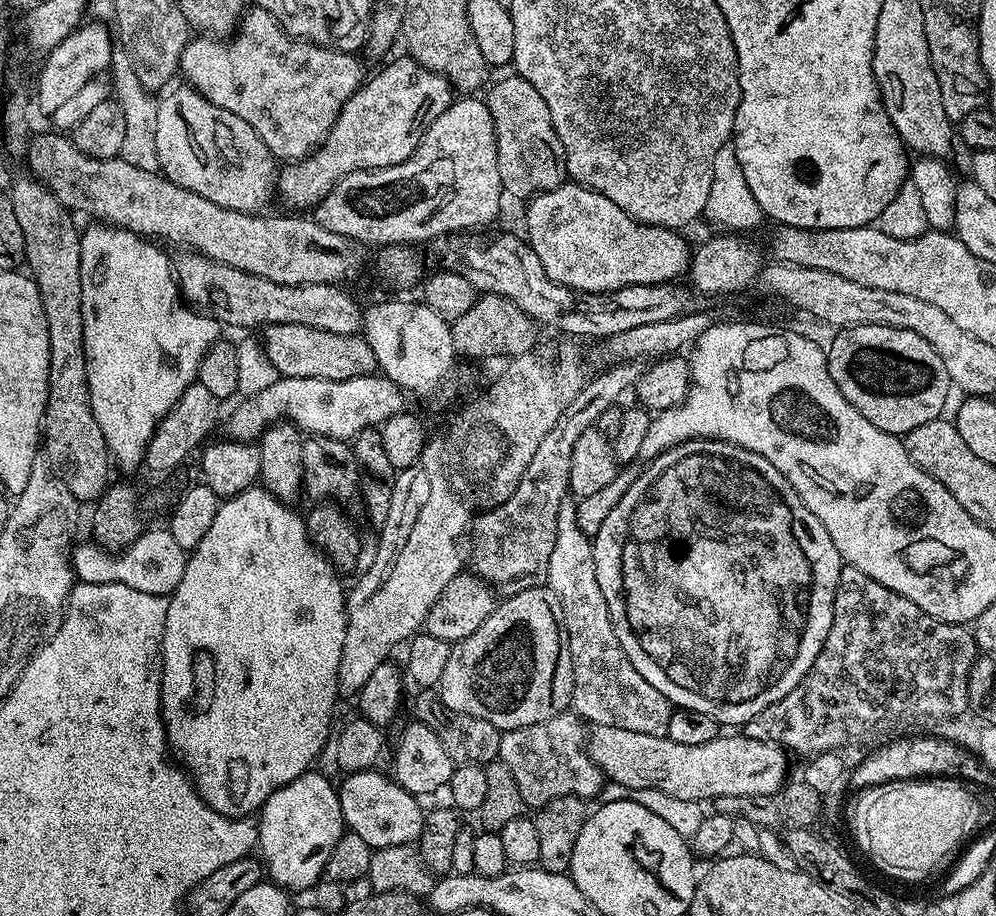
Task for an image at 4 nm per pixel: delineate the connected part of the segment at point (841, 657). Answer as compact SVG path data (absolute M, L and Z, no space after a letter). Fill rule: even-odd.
M847 566L841 567L840 581L834 594L834 618L830 622L830 634L826 634L826 642L822 646L818 658L814 658L810 670L804 675L798 687L790 690L790 694L786 694L778 702L766 706L766 710L754 714L754 718L750 718L747 724L743 725L743 735L755 740L768 740L772 744L779 744L789 753L797 752L798 755L804 756L803 758L811 758L819 752L835 752L843 749L843 744L848 744L851 740L862 739L871 728L876 728L879 724L886 723L887 720L951 721L955 718L954 716L960 716L963 712L969 711L968 675L970 674L970 666L976 661L977 655L978 649L976 640L972 636L971 627L942 622L938 618L926 614L926 610L922 610L914 602L910 602L910 598L882 586L882 582L874 582L874 578L862 574L862 570Z

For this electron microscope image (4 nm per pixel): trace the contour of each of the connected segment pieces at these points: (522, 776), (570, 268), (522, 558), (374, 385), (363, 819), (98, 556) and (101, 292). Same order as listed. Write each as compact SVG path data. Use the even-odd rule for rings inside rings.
M565 710L563 712L556 713L555 716L551 716L546 722L538 722L534 726L522 726L518 730L510 730L509 732L503 733L500 738L500 754L498 757L499 763L505 764L510 768L510 774L514 774L514 782L518 782L518 790L522 793L525 805L529 809L539 810L548 804L554 798L562 798L563 796L579 796L581 800L588 802L590 798L599 797L600 789L604 787L606 783L606 777L601 772L598 765L596 765L591 758L588 756L585 745L582 743L582 736L580 740L580 727L582 727L582 721L579 716L576 715L575 711Z
M565 182L559 184L554 190L549 192L539 192L537 196L531 197L527 201L528 204L528 233L526 239L531 244L534 254L538 254L538 262L542 262L542 270L546 270L546 274L554 282L558 282L562 286L570 286L574 290L582 290L583 292L613 292L622 286L634 286L635 284L666 284L676 282L681 279L680 275L687 273L690 268L690 247L683 240L681 233L675 228L663 228L662 226L654 226L653 224L643 224L634 218L630 218L630 214L626 214L626 210L618 210L618 206L614 206L614 202L610 202L610 198L606 198L602 194L598 194L592 188L584 188L581 184L575 182Z
M643 359L625 360L611 365L605 372L600 372L596 377L585 379L582 390L562 410L562 415L558 417L558 422L554 422L553 428L542 438L538 451L534 458L530 458L530 466L526 466L526 474L518 482L518 490L506 498L496 508L489 508L481 511L480 516L471 521L470 528L474 533L476 531L476 549L470 552L470 568L475 575L479 576L489 586L491 586L501 597L507 598L518 594L522 590L530 590L547 585L548 571L550 570L550 553L554 550L556 541L556 531L558 530L558 506L566 498L568 491L568 479L570 478L570 454L574 454L574 442L578 442L578 437L586 434L586 430L593 427L602 414L612 404L617 403L624 391L635 387L638 378L644 373L646 367Z
M383 374L349 380L280 376L258 394L239 401L241 404L228 416L227 435L237 442L256 442L272 424L287 418L305 434L351 442L363 428L382 426L394 414L405 411L404 399L404 389Z
M368 769L362 772L349 773L343 777L344 782L338 786L339 802L342 806L343 818L349 831L355 832L374 850L388 845L411 845L415 843L423 830L425 809L421 808L419 799L406 791L391 777L386 778L378 770Z
M167 528L147 529L129 548L123 549L119 554L112 553L92 540L79 544L73 547L70 559L75 577L86 584L119 583L144 594L169 597L179 582L182 582L188 565L187 549L179 546Z
M103 222L89 223L89 228L83 229L80 237L80 257L82 258L82 326L84 327L84 345L86 346L86 378L90 390L90 410L94 410L94 422L102 429L102 434L108 443L108 450L113 461L116 460L124 468L140 468L144 462L144 452L148 449L154 430L160 425L160 419L171 410L182 398L182 394L190 385L197 383L202 366L202 358L210 345L216 343L222 336L222 325L215 316L197 310L184 299L180 285L176 279L173 261L163 252L159 243L140 236L125 228L117 228Z

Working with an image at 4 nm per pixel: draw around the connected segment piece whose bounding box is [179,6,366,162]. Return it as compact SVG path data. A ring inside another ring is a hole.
M255 6L249 7L240 17L239 25L228 42L224 45L223 39L208 34L189 39L180 55L179 75L188 79L185 80L187 87L214 102L214 106L222 106L230 110L230 114L238 114L238 118L245 120L262 138L262 142L266 142L273 156L284 162L303 160L320 147L346 101L366 79L359 55L291 36L270 13Z

